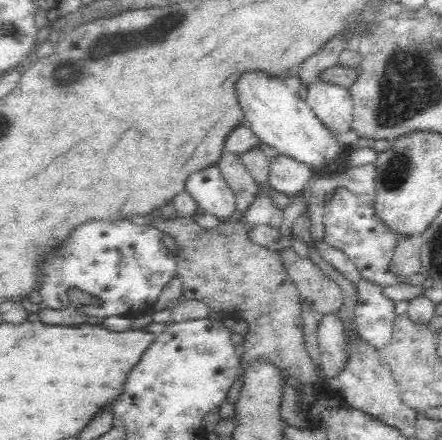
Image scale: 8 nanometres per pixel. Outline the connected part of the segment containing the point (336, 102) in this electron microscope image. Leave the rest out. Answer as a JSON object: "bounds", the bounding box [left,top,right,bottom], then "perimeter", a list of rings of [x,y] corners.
{"bounds":[303,79,353,137],"perimeter":[[[320,79],[308,85],[303,95],[314,115],[334,133],[338,133],[338,136],[343,137],[351,130],[353,101],[349,89]]]}

